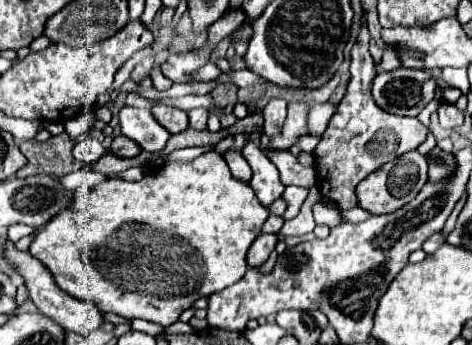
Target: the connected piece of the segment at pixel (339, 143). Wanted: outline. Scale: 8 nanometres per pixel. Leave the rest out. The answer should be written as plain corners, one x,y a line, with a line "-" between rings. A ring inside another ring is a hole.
366,20
358,34
358,42
352,48
352,64
350,64
350,84
346,96
338,104
334,116
328,122
326,132
320,136
320,142
314,150
314,170
316,170
316,186
320,194
332,200
340,210
350,210
358,206
356,184
364,180
370,172
378,170
382,164
402,156
404,152
416,150
428,136
428,128
418,118
394,116
380,110
374,104
370,94
370,84
376,74
376,64
368,50
370,34
366,30

